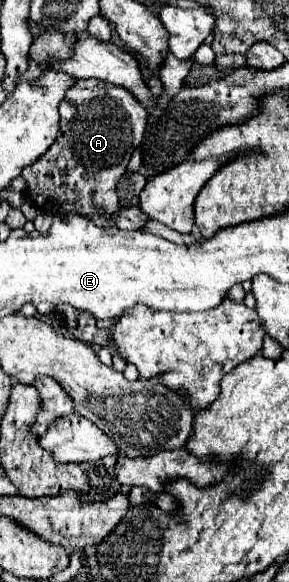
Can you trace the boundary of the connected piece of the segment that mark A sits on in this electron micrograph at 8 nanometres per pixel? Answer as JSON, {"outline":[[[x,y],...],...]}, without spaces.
{"outline":[[[96,78],[84,82],[76,80],[72,90],[68,90],[66,98],[60,104],[60,136],[38,158],[38,162],[22,170],[22,176],[26,180],[26,190],[34,206],[46,214],[80,214],[82,218],[94,222],[100,228],[114,228],[116,226],[114,220],[104,218],[100,212],[106,212],[108,216],[118,214],[120,204],[116,196],[116,184],[126,172],[132,152],[142,142],[146,124],[148,124],[148,112],[124,88],[112,86],[108,82],[100,82]]]}

